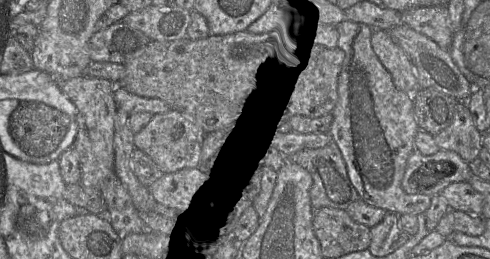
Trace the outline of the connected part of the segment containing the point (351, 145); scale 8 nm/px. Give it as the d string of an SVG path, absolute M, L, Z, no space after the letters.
M340 20L335 24L335 45L344 51L345 57L338 77L338 100L331 112L333 119L328 132L341 152L348 177L361 200L397 215L424 214L431 197L407 194L401 187L408 157L415 150L414 137L419 129L414 116L412 94L395 87L391 74L372 48L372 33L373 29L364 23Z

